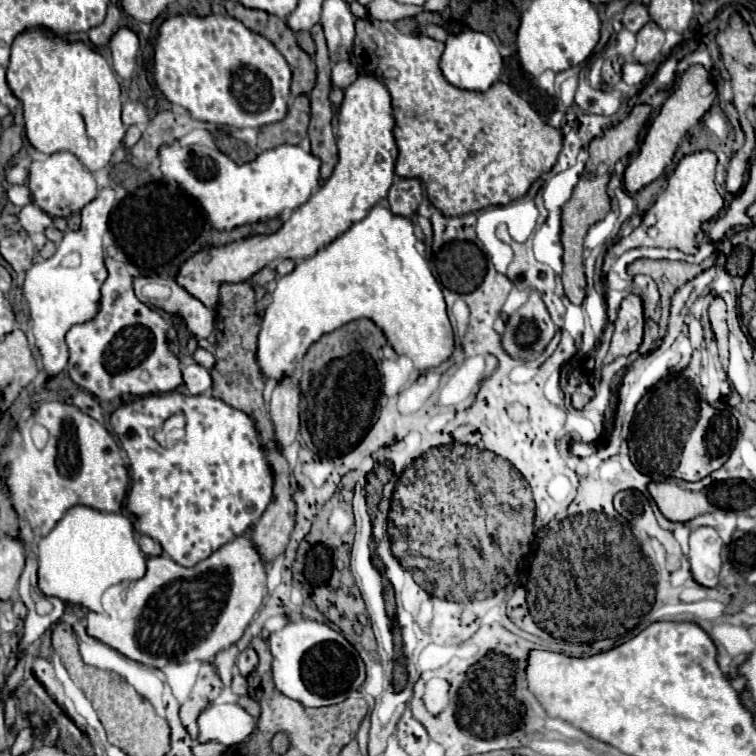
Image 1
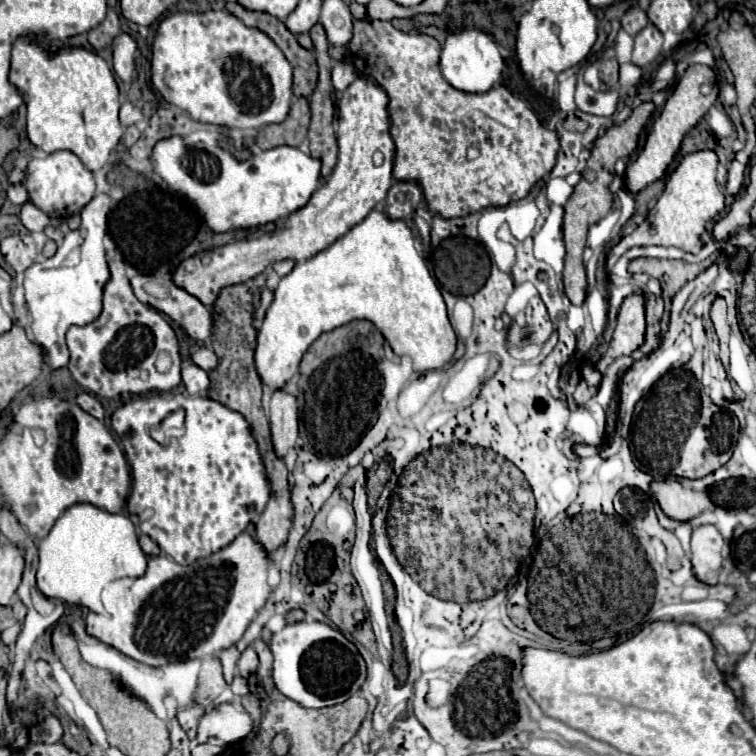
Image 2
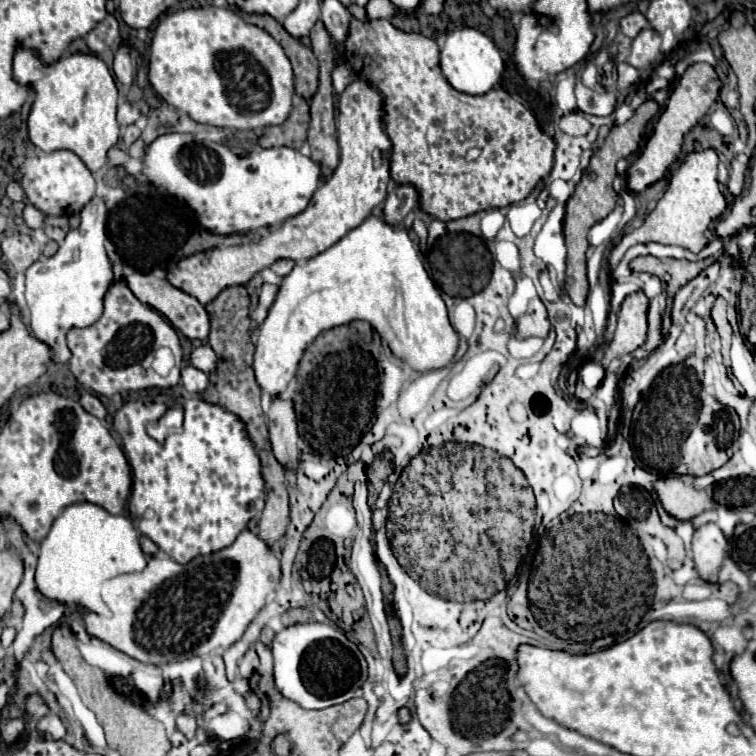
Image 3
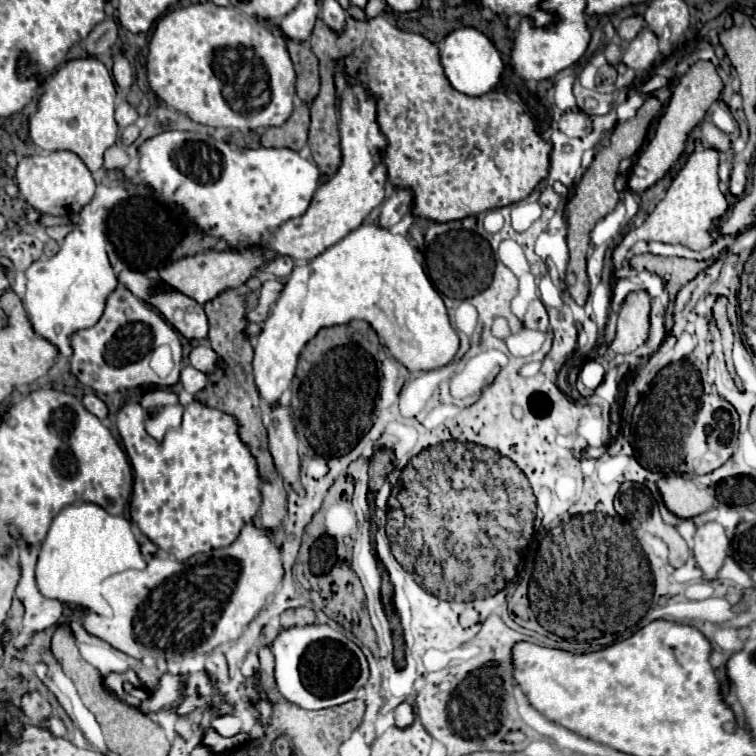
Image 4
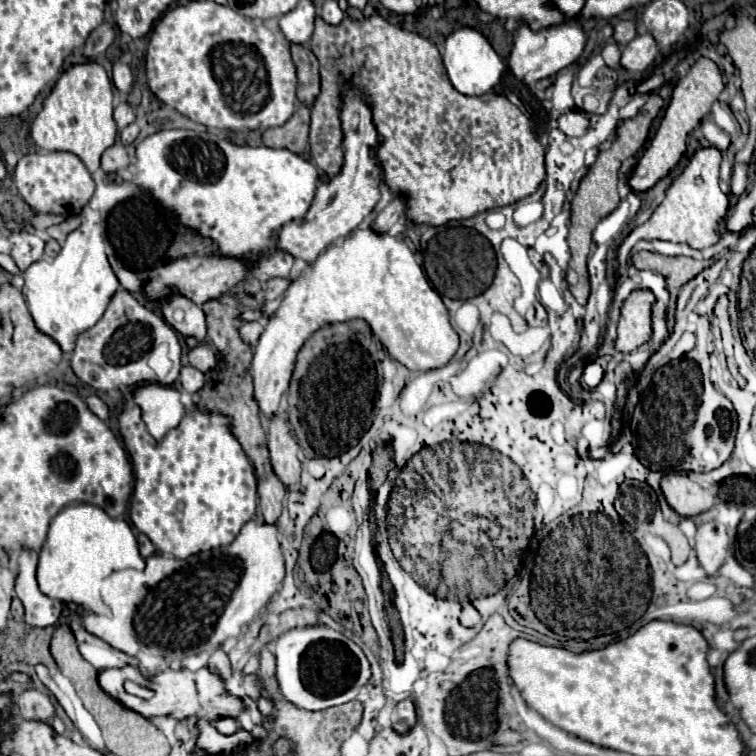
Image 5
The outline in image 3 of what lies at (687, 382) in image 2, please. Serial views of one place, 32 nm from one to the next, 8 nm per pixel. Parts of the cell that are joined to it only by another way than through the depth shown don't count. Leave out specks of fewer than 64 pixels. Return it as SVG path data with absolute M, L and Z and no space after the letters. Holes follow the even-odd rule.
M682 362L682 364L664 368L654 378L648 392L638 398L630 418L630 438L632 438L630 444L634 450L636 464L656 476L662 476L662 478L674 476L674 474L704 476L730 460L730 456L734 454L734 446L738 446L738 430L740 430L738 414L730 406L718 402L710 394L710 390L702 386L702 380L692 364Z

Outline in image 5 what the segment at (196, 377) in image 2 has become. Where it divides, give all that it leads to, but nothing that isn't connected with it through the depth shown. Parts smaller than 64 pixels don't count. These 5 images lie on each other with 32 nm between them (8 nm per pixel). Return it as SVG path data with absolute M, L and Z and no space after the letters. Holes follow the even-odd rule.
M184 366L180 370L180 384L182 384L182 388L186 392L194 394L194 392L198 392L204 386L204 374L200 370L192 368L192 366Z

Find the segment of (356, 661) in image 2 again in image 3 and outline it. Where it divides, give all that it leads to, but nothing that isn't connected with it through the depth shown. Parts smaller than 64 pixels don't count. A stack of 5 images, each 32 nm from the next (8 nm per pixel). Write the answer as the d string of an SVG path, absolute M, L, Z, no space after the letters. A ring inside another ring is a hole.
M306 622L306 624L294 624L278 632L270 644L274 654L274 680L280 690L280 694L292 702L296 702L302 708L320 710L328 706L342 704L356 696L356 690L366 682L368 678L368 666L354 642L346 638L346 634L338 628L332 628L328 624L320 622Z

